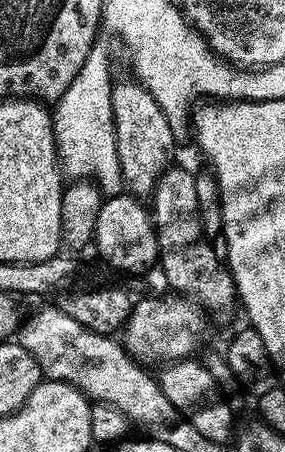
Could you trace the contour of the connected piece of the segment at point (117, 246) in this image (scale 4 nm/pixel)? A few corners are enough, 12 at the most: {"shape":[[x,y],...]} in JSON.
{"shape":[[106,197],[92,245],[109,266],[145,274],[159,262],[150,207]]}

